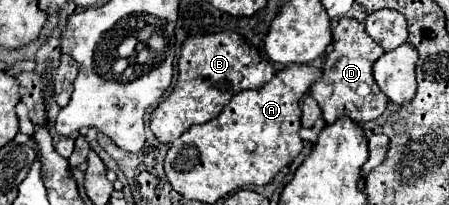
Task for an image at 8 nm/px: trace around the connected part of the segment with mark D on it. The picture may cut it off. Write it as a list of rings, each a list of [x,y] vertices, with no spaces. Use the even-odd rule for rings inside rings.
[[[340,19],[334,27],[334,47],[326,55],[324,71],[318,83],[312,85],[310,93],[318,101],[322,109],[322,117],[326,123],[334,123],[340,115],[348,115],[356,123],[372,121],[380,117],[388,105],[388,97],[378,89],[372,77],[372,65],[384,53],[382,47],[374,39],[368,37],[362,21],[356,19]]]

